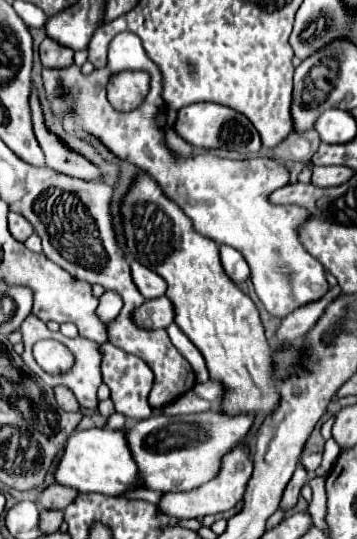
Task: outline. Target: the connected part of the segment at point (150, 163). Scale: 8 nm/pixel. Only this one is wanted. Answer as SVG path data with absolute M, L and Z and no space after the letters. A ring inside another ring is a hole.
M118 33L114 37L114 41L108 47L108 67L106 69L94 69L90 75L84 75L80 71L80 67L72 63L66 69L44 69L42 81L44 81L44 89L46 89L46 99L50 101L54 115L62 115L62 105L66 105L66 111L70 105L74 111L74 117L80 119L82 129L86 133L90 133L92 137L96 137L118 159L128 161L134 167L146 171L162 187L166 197L172 199L190 217L194 229L200 235L216 241L218 245L232 245L236 251L240 251L244 255L244 259L248 261L250 271L252 271L250 279L256 289L256 295L260 297L260 301L264 303L268 313L272 313L276 317L284 317L284 315L292 313L296 307L306 305L310 301L318 301L320 297L324 297L324 293L328 291L326 271L324 271L322 263L318 259L314 259L302 247L302 243L298 239L298 229L304 225L308 211L304 211L302 207L296 207L296 205L272 205L268 201L268 195L274 189L288 183L290 173L284 167L284 163L278 163L276 159L266 159L266 157L232 161L232 159L216 157L212 153L200 153L200 155L188 155L188 157L180 157L180 155L172 153L164 143L164 131L158 127L158 115L166 113L164 99L160 97L160 91L162 91L160 69L156 69L156 65L148 59L148 55L144 53L144 47L136 35ZM126 69L148 71L152 77L152 93L148 93L146 101L138 109L134 109L130 113L120 113L106 99L106 83L108 83L110 73L118 73L118 71L126 71Z

